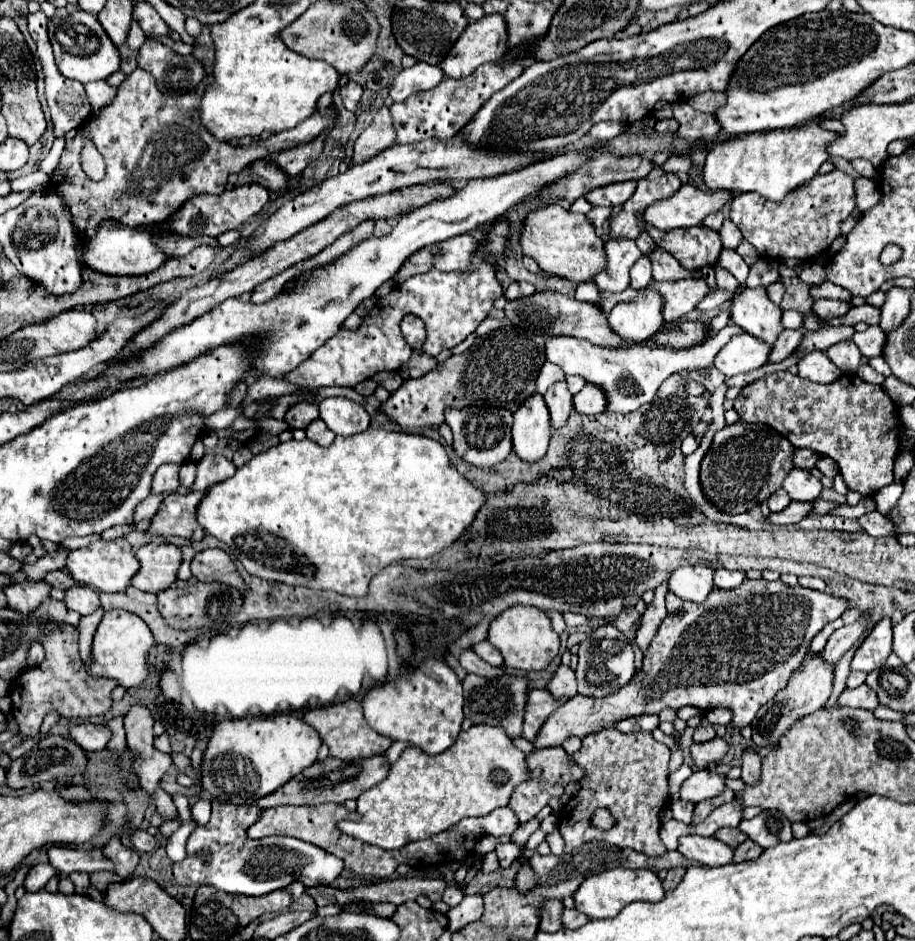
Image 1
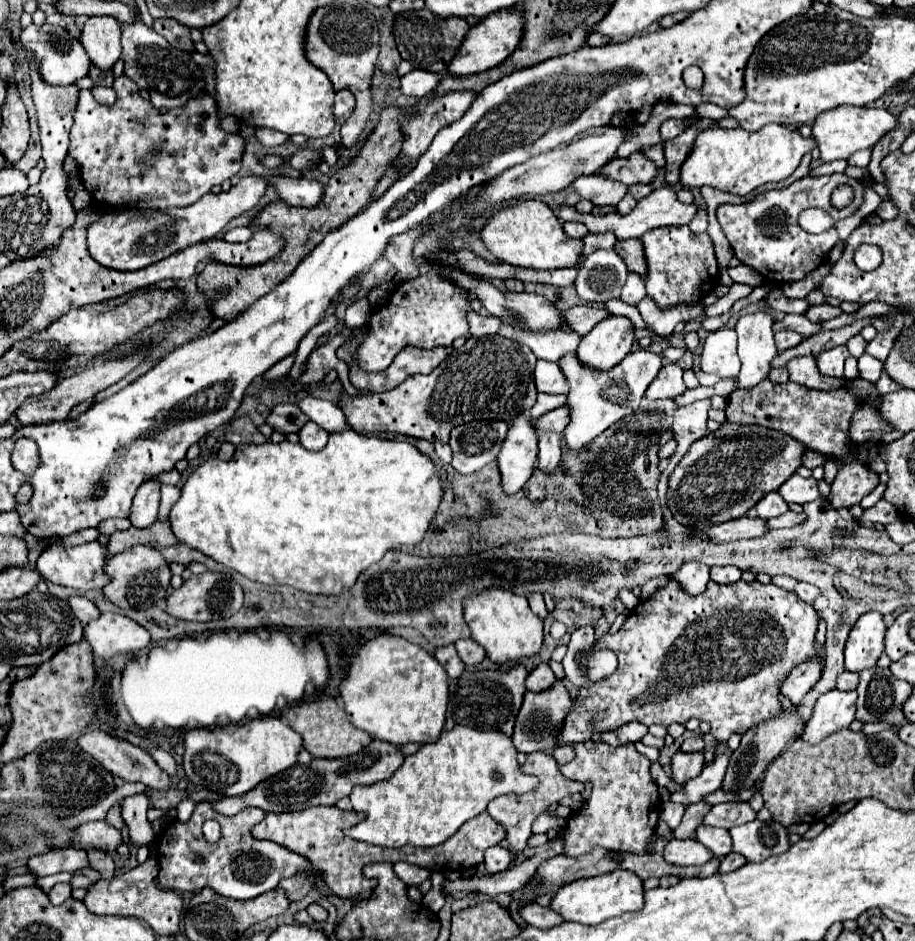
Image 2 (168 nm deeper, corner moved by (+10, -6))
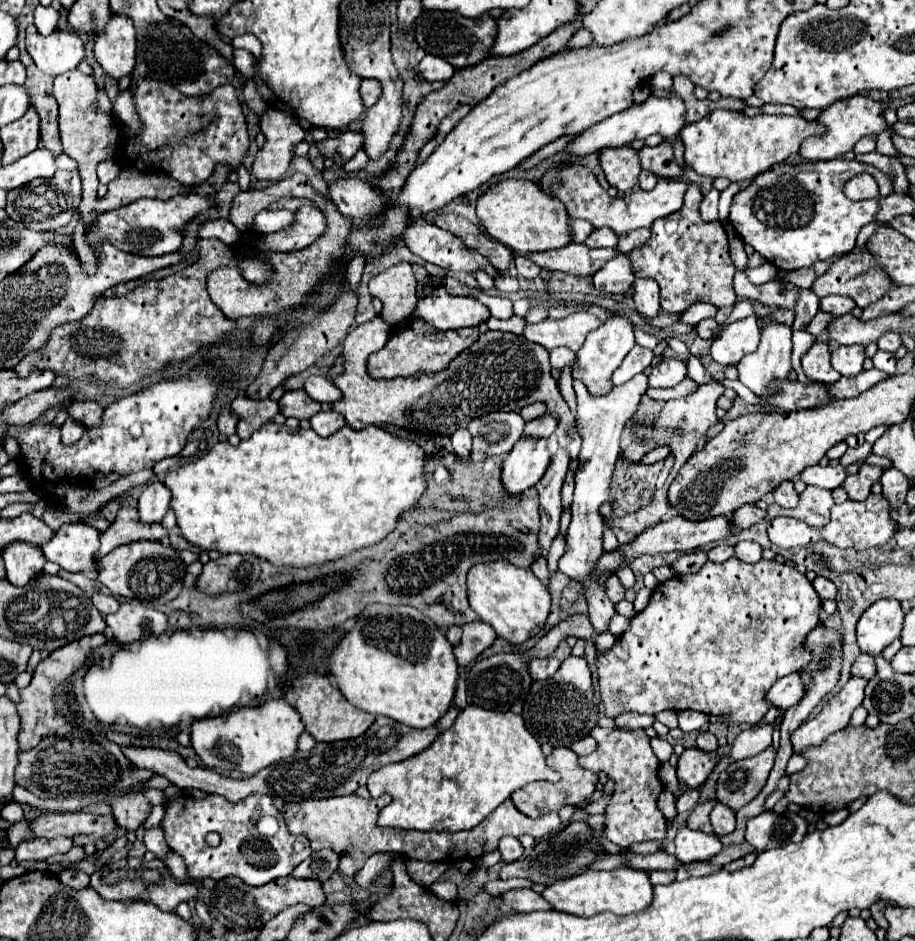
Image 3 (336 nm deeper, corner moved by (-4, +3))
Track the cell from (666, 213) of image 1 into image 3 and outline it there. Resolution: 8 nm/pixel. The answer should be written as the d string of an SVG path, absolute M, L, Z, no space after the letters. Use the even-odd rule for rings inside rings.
M576 160L570 162L558 162L554 168L550 168L538 182L538 186L548 192L552 198L562 200L566 206L570 220L586 220L594 228L612 228L616 234L626 234L636 228L650 228L656 218L668 216L670 212L676 212L682 208L684 192L688 188L682 180L666 180L660 178L658 184L652 190L638 190L624 198L610 198L608 192L598 184L594 172Z

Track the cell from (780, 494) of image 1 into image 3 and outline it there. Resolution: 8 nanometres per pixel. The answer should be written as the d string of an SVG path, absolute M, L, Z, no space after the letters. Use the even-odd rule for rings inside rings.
M782 482L774 492L772 498L776 504L780 504L782 508L796 508L798 506L798 494L794 490L792 482Z

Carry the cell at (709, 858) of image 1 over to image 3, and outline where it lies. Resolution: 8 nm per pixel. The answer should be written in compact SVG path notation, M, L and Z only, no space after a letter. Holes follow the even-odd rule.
M682 828L676 834L676 858L684 864L696 860L708 860L720 850L722 844L714 834L702 834L690 828Z

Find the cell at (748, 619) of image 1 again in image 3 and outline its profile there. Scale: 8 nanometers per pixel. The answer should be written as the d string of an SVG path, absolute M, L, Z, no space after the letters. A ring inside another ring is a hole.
M732 556L720 564L706 562L704 568L696 574L678 574L678 576L666 580L664 584L658 584L648 606L632 618L630 628L622 636L616 638L616 644L612 646L612 650L606 654L598 654L598 676L600 676L598 684L600 684L602 702L606 706L606 714L610 718L616 718L622 712L656 714L662 710L698 710L702 714L726 716L728 724L742 724L742 722L756 724L770 710L770 706L764 700L766 688L770 688L782 676L798 672L798 668L802 664L806 664L806 660L810 660L810 656L806 656L806 652L802 652L802 640L806 640L806 632L814 630L820 624L820 616L818 616L820 610L822 610L822 602L820 602L820 596L816 594L814 586L810 584L810 580L804 574L800 574L798 570L794 570L786 564L780 564L776 560L760 560L756 564L746 564L746 562L738 560L736 556Z

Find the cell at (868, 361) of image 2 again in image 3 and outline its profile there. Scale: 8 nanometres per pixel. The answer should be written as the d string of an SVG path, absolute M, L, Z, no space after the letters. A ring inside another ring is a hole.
M878 350L876 356L872 358L872 362L874 362L874 368L886 372L888 376L892 376L892 374L896 372L896 358L894 358L890 352L882 352L882 350Z

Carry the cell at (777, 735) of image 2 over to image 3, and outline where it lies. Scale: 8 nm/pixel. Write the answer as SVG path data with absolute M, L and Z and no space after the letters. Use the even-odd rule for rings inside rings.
M770 746L764 752L738 760L720 772L716 782L716 798L732 810L740 810L758 796L772 770L776 750Z

